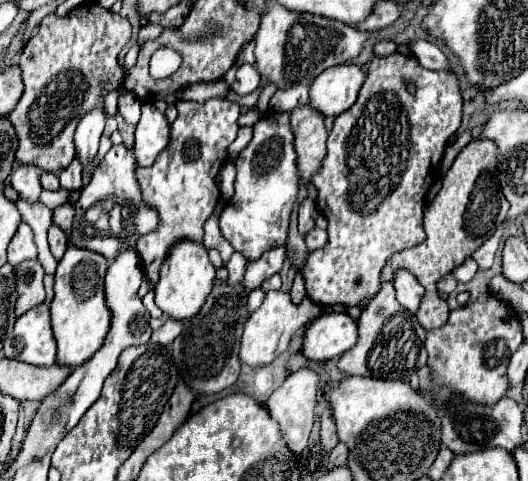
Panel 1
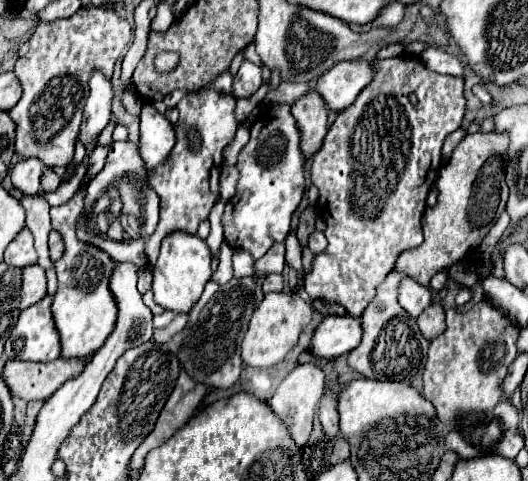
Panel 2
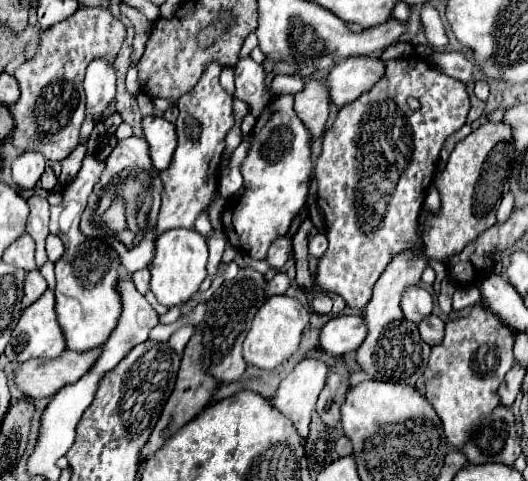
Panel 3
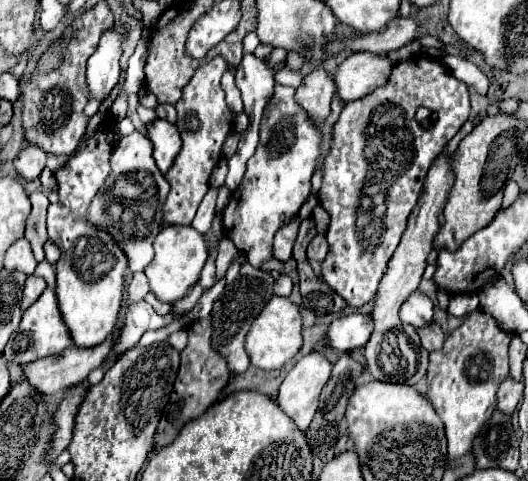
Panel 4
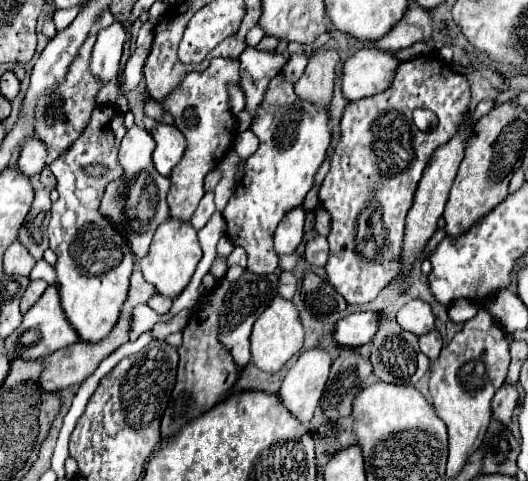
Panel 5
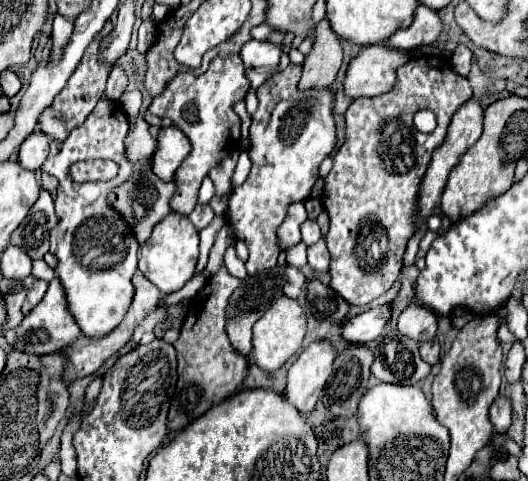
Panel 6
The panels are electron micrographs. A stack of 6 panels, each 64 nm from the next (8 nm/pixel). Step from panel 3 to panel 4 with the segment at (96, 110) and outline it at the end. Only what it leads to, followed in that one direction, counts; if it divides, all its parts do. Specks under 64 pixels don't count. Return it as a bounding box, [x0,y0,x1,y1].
[88,26,122,98]

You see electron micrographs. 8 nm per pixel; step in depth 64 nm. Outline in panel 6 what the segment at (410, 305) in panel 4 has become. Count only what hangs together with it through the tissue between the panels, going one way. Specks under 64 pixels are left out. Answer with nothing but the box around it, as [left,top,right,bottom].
[398,306,438,340]

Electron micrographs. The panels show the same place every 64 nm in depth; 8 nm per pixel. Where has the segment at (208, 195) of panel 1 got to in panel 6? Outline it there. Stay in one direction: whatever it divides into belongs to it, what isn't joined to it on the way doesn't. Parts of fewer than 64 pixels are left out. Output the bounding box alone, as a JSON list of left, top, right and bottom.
[148,54,248,214]

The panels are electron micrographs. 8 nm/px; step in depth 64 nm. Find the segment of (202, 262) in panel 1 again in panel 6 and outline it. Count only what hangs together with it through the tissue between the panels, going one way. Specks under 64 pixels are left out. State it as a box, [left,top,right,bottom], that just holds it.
[138,212,198,294]

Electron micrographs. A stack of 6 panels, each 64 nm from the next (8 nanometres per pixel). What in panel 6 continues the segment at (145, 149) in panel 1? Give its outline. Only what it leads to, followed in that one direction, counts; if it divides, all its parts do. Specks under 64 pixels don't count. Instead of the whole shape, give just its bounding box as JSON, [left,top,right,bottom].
[152,126,192,182]

